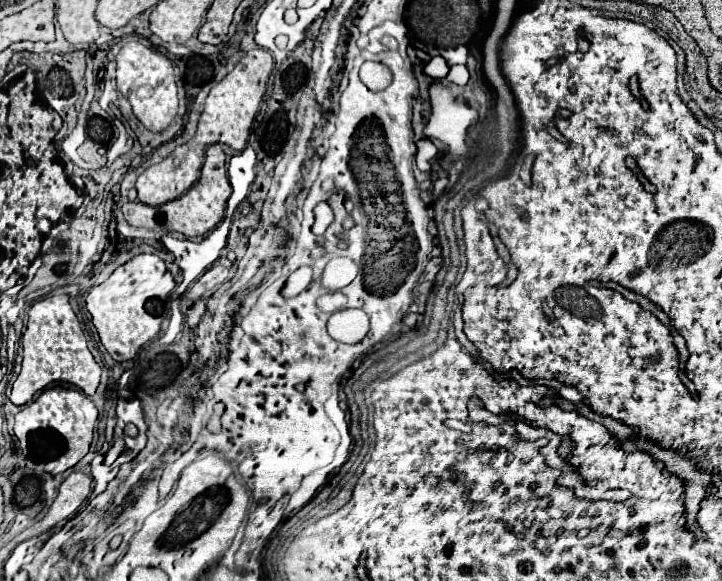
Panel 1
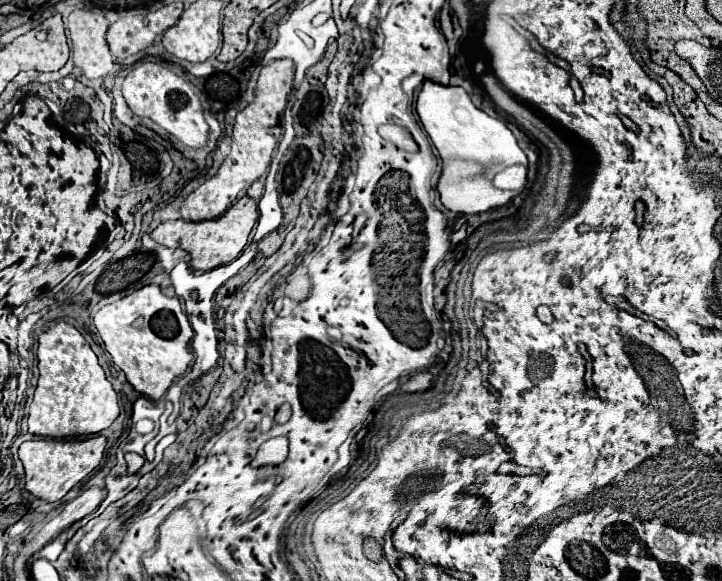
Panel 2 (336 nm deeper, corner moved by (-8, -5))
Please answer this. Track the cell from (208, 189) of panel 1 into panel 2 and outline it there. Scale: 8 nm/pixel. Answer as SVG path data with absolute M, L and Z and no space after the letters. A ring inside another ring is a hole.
M243 195L237 199L221 217L211 219L211 221L163 221L159 223L151 237L155 243L165 245L165 247L181 247L191 253L191 267L199 271L209 271L219 265L231 263L241 249L249 243L249 233L257 221L257 203L255 199Z

